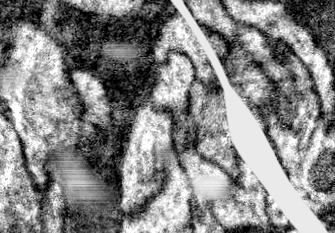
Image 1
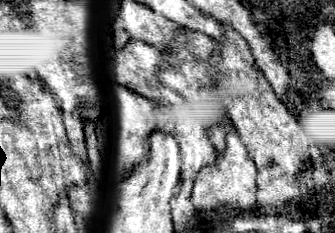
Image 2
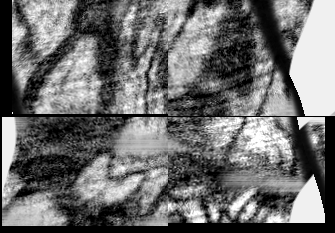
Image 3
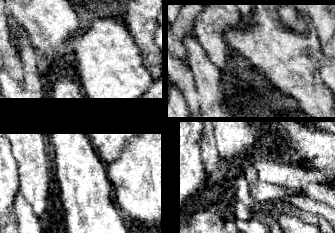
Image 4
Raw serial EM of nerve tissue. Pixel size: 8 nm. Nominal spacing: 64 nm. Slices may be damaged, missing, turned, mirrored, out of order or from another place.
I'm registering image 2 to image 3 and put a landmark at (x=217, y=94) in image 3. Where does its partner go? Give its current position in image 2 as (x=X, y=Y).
(x=281, y=103)

